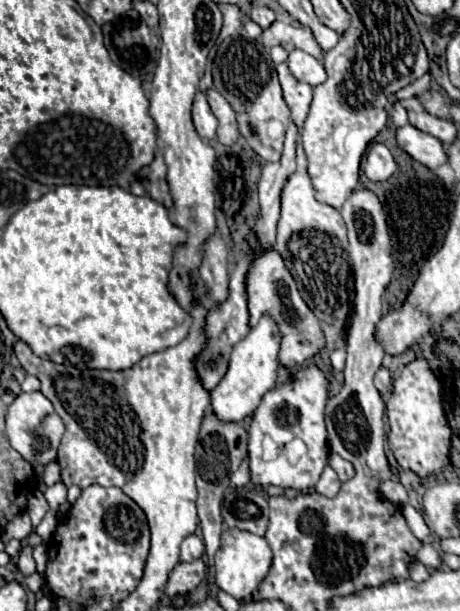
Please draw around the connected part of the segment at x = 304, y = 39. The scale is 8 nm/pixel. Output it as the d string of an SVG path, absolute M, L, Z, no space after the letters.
M276 20L276 22L272 22L272 26L268 26L268 30L262 30L260 40L262 40L262 44L266 48L278 44L278 46L282 46L286 50L300 48L300 50L312 54L318 60L324 58L324 52L316 44L312 32L308 28L304 28L304 26L292 26L292 24Z

